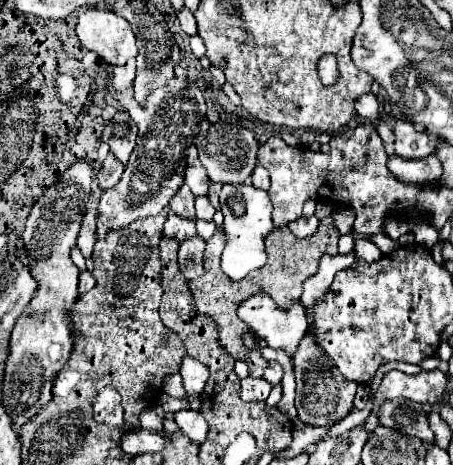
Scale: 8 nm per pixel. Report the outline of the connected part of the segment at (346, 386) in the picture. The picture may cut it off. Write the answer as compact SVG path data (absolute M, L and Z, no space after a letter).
M305 335L305 339L301 341L301 351L297 351L297 359L293 359L293 365L295 365L295 379L297 379L295 407L303 423L313 427L325 427L341 421L351 413L357 385L349 383L337 371L337 367L333 367L333 363L329 363L329 359L319 353L311 335Z

